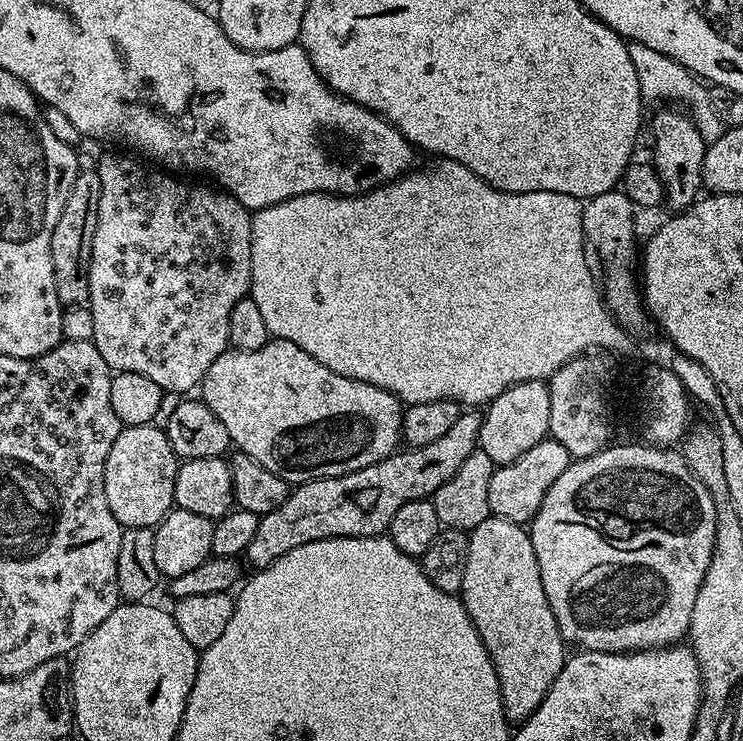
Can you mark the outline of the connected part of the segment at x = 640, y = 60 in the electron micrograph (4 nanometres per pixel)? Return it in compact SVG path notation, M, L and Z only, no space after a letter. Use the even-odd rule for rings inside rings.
M629 43L628 53L630 62L634 62L634 74L638 74L640 95L645 101L664 100L660 102L667 102L672 106L683 106L692 121L698 126L698 134L702 134L705 145L718 142L718 138L722 138L726 129L722 118L718 118L718 114L714 114L714 106L710 106L708 88L697 79L689 68L682 66L674 58L670 58L658 50L650 50L650 46L645 44Z

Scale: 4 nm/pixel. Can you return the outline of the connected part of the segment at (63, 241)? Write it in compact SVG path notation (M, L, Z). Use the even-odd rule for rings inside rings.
M94 170L81 171L77 175L74 186L66 198L66 206L62 210L62 218L58 218L58 226L54 226L52 235L52 261L54 262L54 286L58 290L61 305L83 305L88 298L88 275L90 274L90 258L94 246L94 230L98 226L98 198L100 183Z

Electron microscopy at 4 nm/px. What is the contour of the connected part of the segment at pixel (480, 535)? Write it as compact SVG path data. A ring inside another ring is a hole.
M490 515L482 526L468 533L466 578L462 578L459 595L494 662L500 679L504 717L510 722L528 720L530 714L538 710L542 698L546 698L550 686L554 686L554 678L558 678L566 659L566 641L558 630L550 602L546 602L546 590L542 590L542 574L538 570L538 558L534 558L529 529L523 524Z

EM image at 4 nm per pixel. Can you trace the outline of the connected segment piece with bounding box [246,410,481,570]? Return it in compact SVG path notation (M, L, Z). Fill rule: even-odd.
M461 411L460 417L442 434L442 438L430 442L430 446L421 448L409 447L408 452L397 450L384 460L374 462L370 466L362 466L362 470L354 470L350 474L331 476L330 478L318 478L308 480L304 484L295 485L289 491L286 502L278 506L278 510L270 510L270 514L260 517L258 530L250 542L246 553L246 560L253 564L253 569L269 568L282 554L290 550L298 550L298 546L306 546L306 542L315 540L329 540L330 538L366 538L367 536L383 536L388 531L390 522L402 506L411 500L427 500L442 486L442 482L450 482L454 473L466 458L478 446L480 435L481 417L475 416L475 411Z

